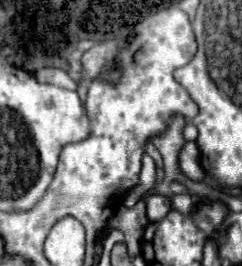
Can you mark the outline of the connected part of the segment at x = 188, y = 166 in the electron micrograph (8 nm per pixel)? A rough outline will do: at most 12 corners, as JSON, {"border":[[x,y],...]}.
{"border":[[184,143],[180,169],[188,179],[202,181],[196,143]]}

